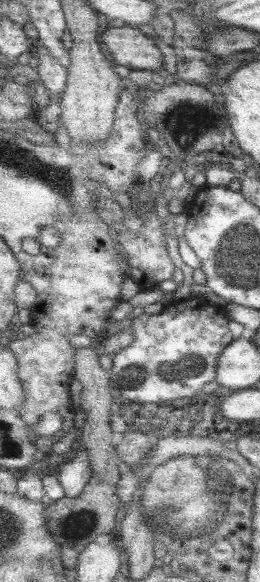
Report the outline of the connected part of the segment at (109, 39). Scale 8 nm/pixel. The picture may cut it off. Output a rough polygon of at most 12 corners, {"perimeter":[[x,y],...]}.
{"perimeter":[[112,27],[102,41],[114,63],[158,71],[164,55],[136,27]]}

